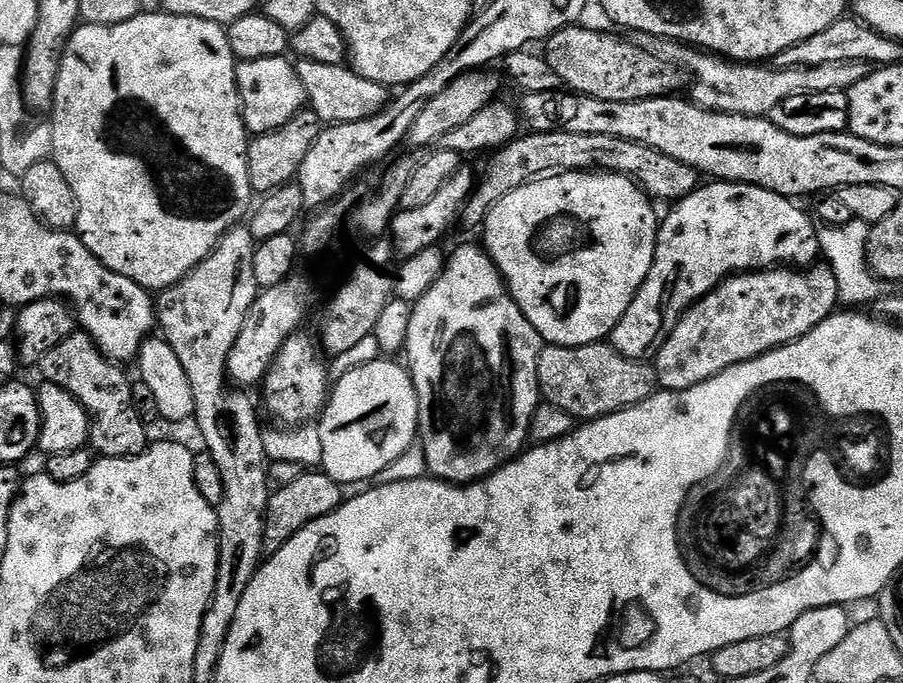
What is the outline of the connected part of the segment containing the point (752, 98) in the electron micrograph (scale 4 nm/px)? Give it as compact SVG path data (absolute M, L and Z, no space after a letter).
M644 36L642 46L668 62L685 59L685 66L696 75L696 85L692 88L692 96L690 95L691 103L709 108L712 112L739 116L767 117L768 112L778 106L778 102L786 102L786 98L799 98L802 94L847 92L874 71L873 65L862 62L826 62L824 66L813 68L777 68L760 62L737 62L720 59L700 50L689 51L677 41L665 40L659 36Z

